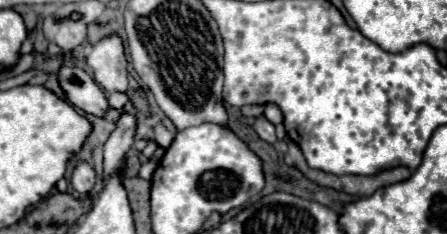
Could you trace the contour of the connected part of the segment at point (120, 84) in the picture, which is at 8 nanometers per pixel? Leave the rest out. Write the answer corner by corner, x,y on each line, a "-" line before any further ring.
110,36
92,46
88,54
88,66
94,72
94,80
106,92
126,92
128,90
128,72
122,40

